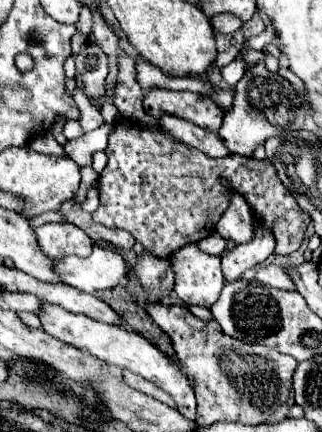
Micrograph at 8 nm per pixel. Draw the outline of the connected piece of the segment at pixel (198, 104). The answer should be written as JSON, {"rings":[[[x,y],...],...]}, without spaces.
{"rings":[[[150,88],[144,94],[144,112],[154,120],[160,120],[164,114],[172,114],[210,132],[220,128],[224,116],[224,112],[220,112],[220,108],[208,96],[164,88]]]}

